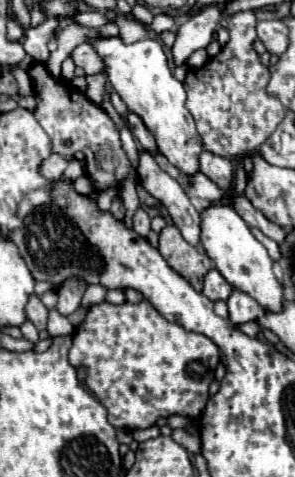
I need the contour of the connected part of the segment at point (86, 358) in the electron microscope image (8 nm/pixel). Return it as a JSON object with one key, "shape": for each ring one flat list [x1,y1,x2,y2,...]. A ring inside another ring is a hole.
{"shape":[[147,300,139,304,123,302,115,306,101,302,91,306,83,324,75,332,75,346,69,350,69,364,87,370,85,386,105,406,111,426,125,430,149,428,155,426,159,418,169,418,173,414,197,418,209,400,207,390,215,378,213,372,219,360,221,352,207,336,167,322]]}

